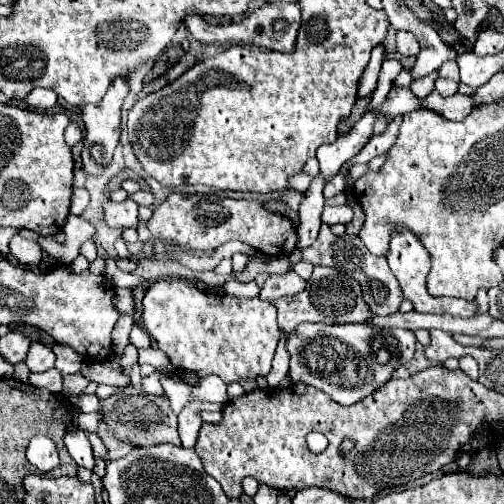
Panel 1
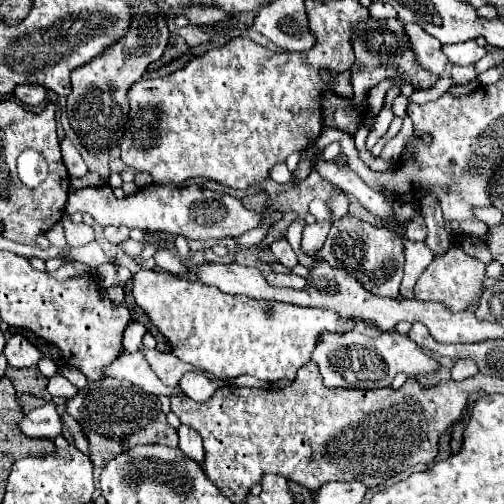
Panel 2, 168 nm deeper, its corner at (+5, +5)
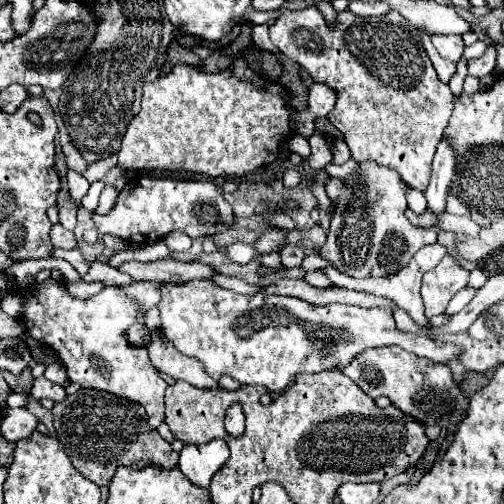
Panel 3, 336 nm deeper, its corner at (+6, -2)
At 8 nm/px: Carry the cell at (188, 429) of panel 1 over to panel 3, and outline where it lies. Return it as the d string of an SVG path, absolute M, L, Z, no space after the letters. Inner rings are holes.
M210 441L206 445L184 445L180 451L180 471L200 487L208 487L212 475L228 461L230 449L224 441Z

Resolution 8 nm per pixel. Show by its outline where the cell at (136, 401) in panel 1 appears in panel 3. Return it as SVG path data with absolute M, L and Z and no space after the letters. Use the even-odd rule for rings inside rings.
M80 389L56 403L52 415L60 443L72 457L74 467L98 487L108 487L118 465L140 469L152 463L162 467L176 467L178 463L178 451L174 451L172 445L158 435L158 431L148 427L144 407L126 397L98 389Z

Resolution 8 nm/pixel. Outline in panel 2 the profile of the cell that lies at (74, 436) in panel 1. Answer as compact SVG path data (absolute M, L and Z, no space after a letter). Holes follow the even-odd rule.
M47 402L45 406L27 412L19 422L19 430L29 438L55 438L61 434L61 420L55 404Z

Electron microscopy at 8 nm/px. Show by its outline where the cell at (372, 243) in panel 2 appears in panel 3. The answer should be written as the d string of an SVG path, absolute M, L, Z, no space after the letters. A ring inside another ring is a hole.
M360 163L362 171L356 177L348 179L328 179L326 191L328 197L338 201L338 209L332 217L328 239L324 247L320 249L320 255L332 263L334 269L340 273L364 279L364 277L388 277L398 273L402 267L408 265L408 261L414 257L414 253L428 245L436 243L436 237L440 231L452 231L452 233L464 233L464 235L476 235L480 227L458 215L444 213L438 227L414 227L404 211L406 205L406 183L396 175L392 169L376 167L376 163ZM344 183L358 183L360 187L354 191L344 189Z

